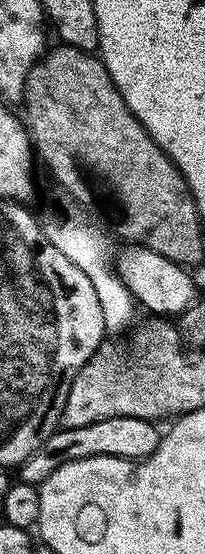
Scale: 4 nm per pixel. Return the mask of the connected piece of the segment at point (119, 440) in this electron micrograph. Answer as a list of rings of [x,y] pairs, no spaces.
[[[107,417],[107,421],[93,419],[89,425],[82,427],[67,427],[53,432],[46,443],[30,455],[19,468],[19,479],[22,483],[40,485],[59,465],[90,459],[96,455],[110,455],[120,459],[140,461],[146,459],[161,443],[162,432],[157,431],[158,424],[152,419],[139,417]]]

